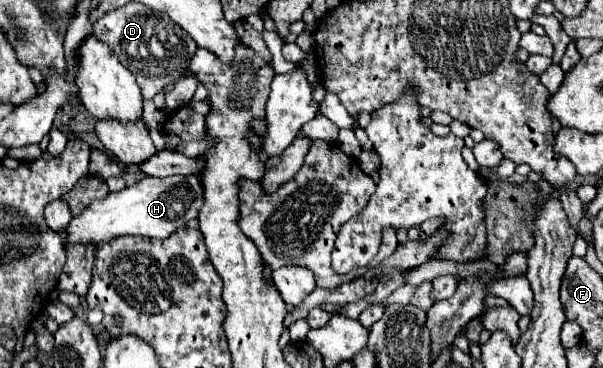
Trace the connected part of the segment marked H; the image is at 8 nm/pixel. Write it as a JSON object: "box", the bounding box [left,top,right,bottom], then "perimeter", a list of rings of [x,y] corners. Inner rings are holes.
{"box":[66,176,204,244],"perimeter":[[[146,176],[140,182],[124,188],[120,192],[108,194],[104,200],[92,202],[80,216],[72,218],[66,232],[66,242],[70,244],[98,244],[122,234],[146,236],[146,238],[162,238],[166,240],[176,228],[184,228],[186,222],[198,218],[200,206],[204,204],[204,186],[200,176],[168,176],[168,178],[152,178]]]}

